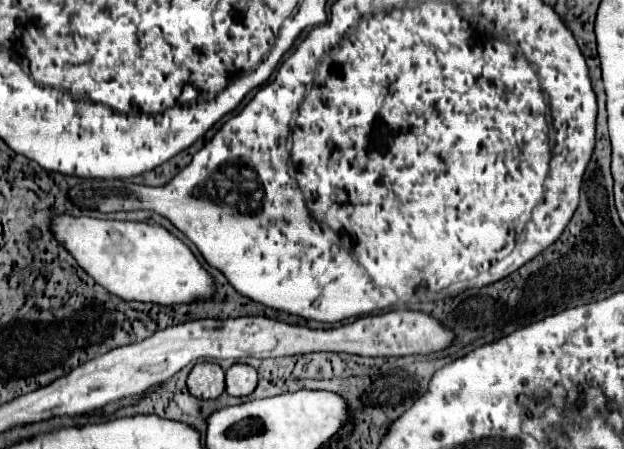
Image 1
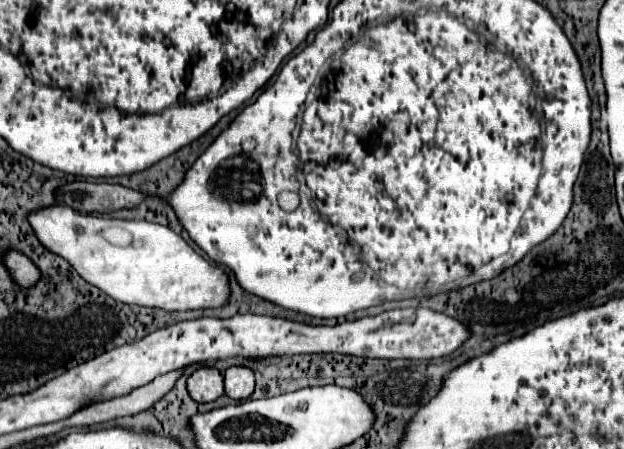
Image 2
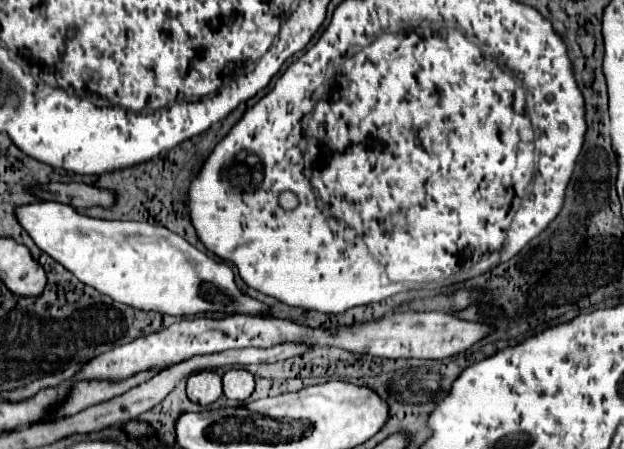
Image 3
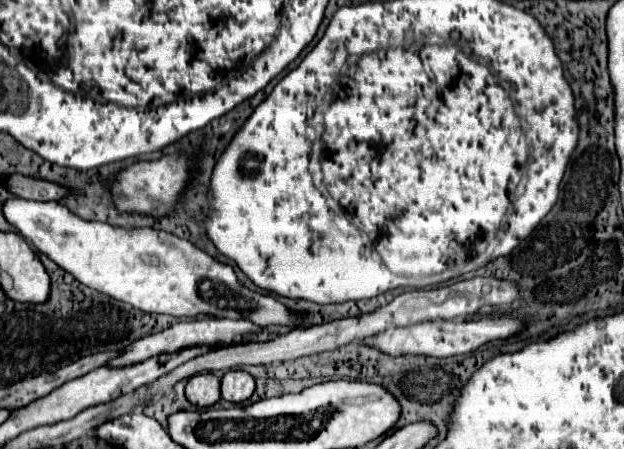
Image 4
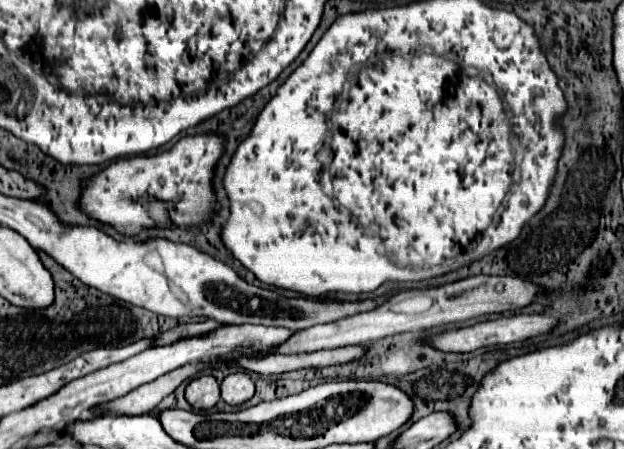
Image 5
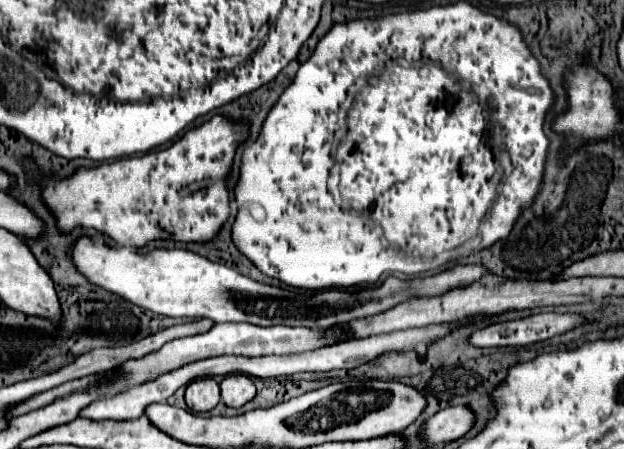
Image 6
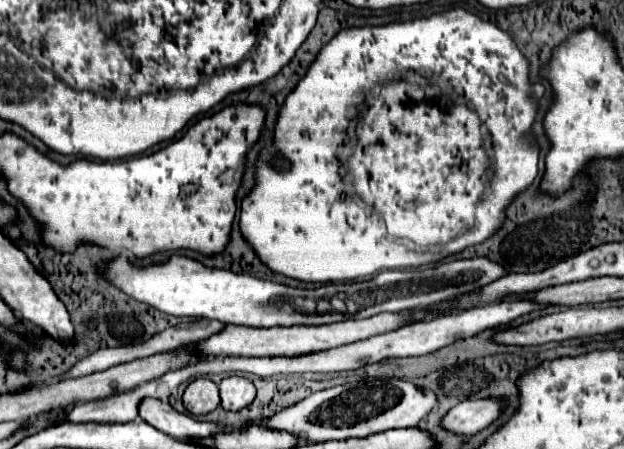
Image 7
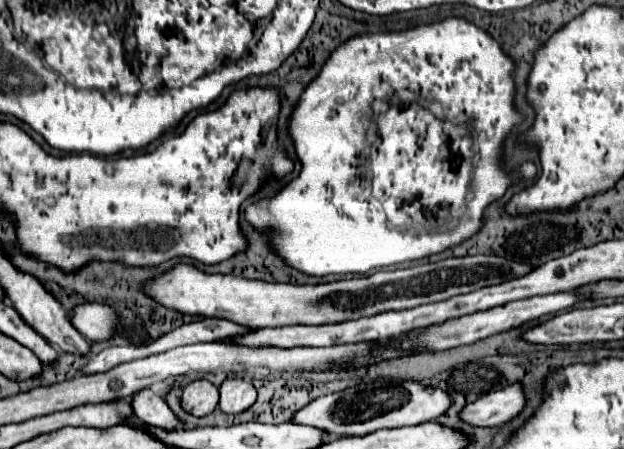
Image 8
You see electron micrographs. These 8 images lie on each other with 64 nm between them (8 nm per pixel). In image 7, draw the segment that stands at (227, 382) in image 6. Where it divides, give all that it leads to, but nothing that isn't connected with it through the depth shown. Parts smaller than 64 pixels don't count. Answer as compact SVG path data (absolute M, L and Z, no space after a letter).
M230 376L220 382L220 398L224 410L242 410L256 398L256 388L248 378Z

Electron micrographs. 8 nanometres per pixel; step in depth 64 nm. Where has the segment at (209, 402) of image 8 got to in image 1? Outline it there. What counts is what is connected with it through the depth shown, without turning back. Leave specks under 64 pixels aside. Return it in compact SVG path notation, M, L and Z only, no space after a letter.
M198 362L188 376L188 390L198 400L214 400L224 392L224 370L214 362Z

